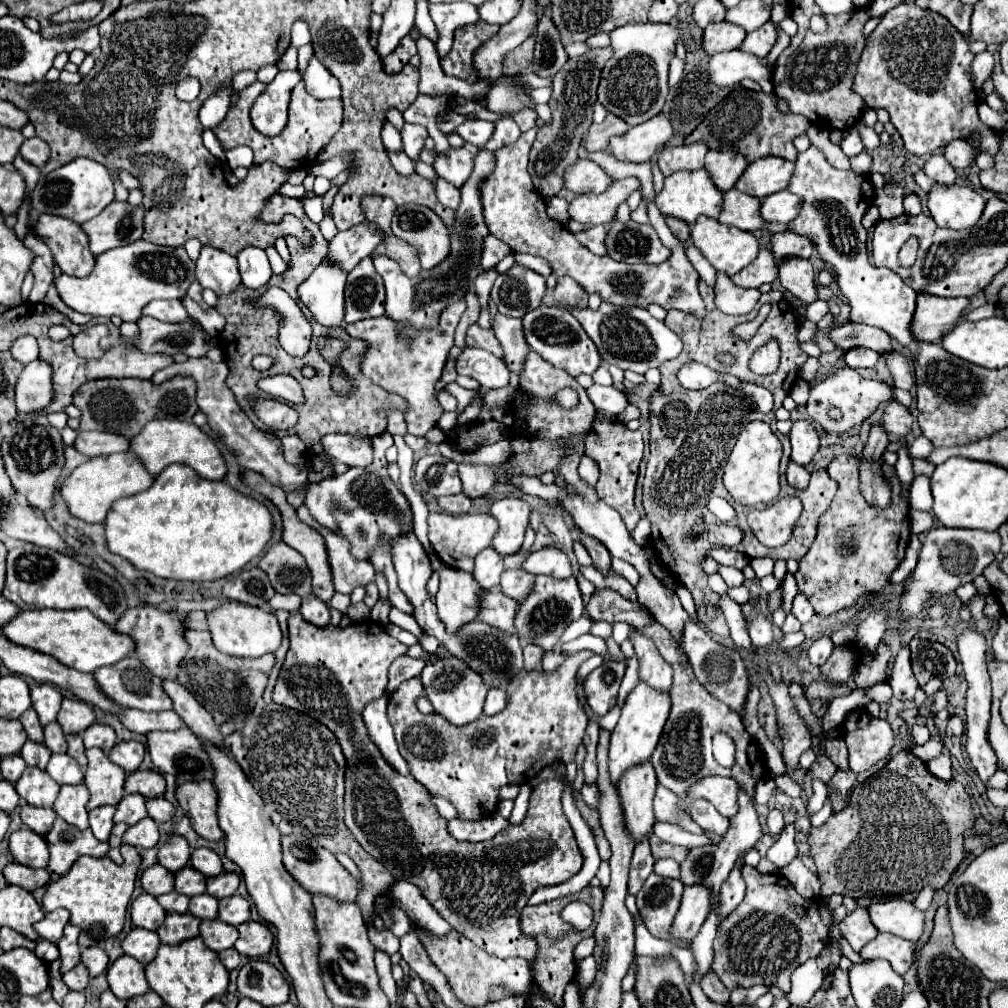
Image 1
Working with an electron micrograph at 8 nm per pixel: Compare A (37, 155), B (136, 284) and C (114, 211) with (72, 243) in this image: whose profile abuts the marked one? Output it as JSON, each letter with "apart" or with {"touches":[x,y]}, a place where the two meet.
{"A":"apart","B":{"touches":[78,276]},"C":{"touches":[88,241]}}

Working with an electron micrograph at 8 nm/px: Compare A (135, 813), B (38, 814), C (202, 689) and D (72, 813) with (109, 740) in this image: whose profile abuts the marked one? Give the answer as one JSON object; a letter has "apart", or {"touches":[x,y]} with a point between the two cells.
{"A":"apart","B":"apart","C":"apart","D":"apart"}

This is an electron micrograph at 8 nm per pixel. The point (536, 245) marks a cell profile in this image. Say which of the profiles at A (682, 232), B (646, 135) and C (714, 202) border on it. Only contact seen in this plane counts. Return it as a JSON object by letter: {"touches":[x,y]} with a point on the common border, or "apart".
{"A":{"touches":[672,232]},"B":{"touches":[625,161]},"C":{"touches":[657,207]}}

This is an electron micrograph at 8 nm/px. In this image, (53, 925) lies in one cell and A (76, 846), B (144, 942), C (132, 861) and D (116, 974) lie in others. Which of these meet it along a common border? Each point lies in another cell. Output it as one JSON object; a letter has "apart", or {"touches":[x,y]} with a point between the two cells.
{"A":"apart","B":"apart","C":{"touches":[61,908]},"D":"apart"}

